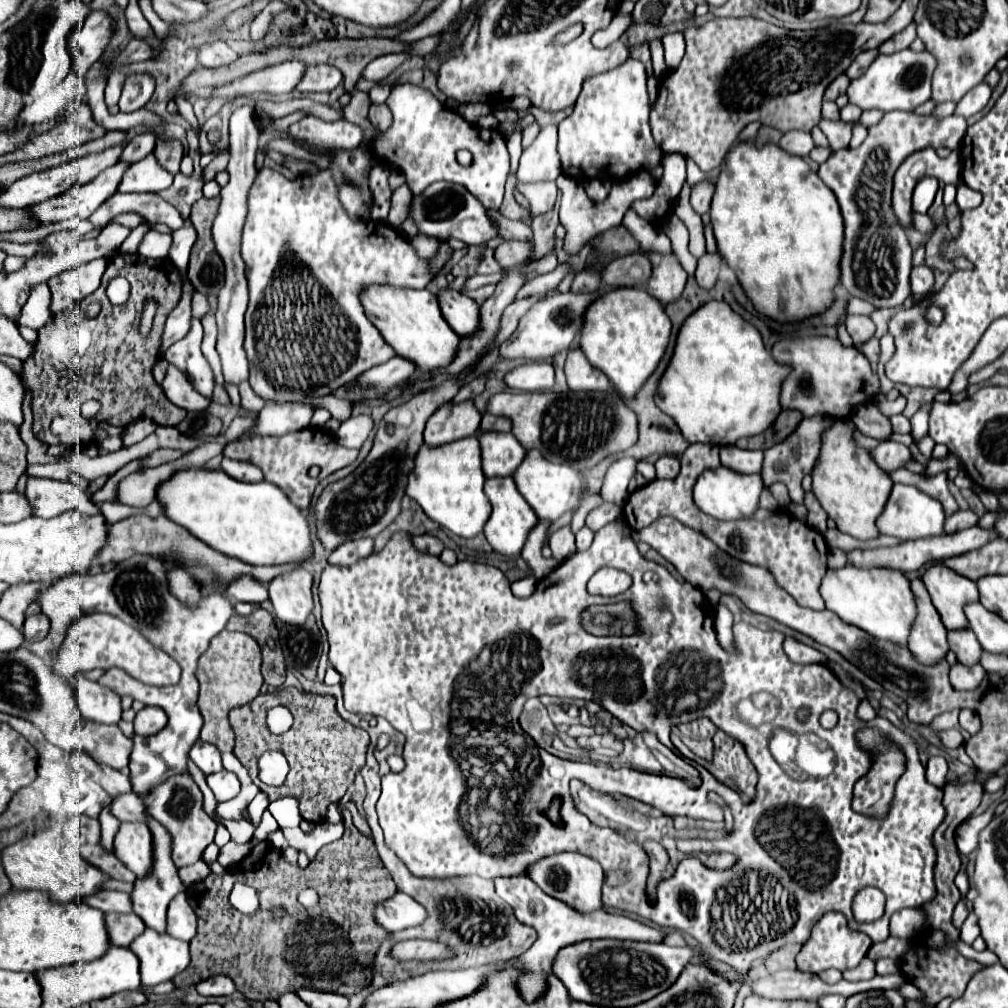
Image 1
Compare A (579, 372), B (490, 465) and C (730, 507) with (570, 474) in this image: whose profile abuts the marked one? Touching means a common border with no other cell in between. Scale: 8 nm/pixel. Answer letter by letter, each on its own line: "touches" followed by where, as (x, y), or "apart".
A: apart
B: touches (519, 464)
C: apart

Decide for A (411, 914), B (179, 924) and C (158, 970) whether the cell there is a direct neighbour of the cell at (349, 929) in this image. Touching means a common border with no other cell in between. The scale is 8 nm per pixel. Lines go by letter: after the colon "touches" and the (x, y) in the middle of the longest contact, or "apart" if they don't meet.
A: touches (373, 912)
B: touches (195, 915)
C: touches (189, 962)

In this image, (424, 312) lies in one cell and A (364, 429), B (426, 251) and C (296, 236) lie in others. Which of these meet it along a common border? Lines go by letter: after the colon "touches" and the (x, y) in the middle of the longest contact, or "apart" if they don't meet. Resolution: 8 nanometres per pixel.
A: apart
B: apart
C: touches (371, 321)

